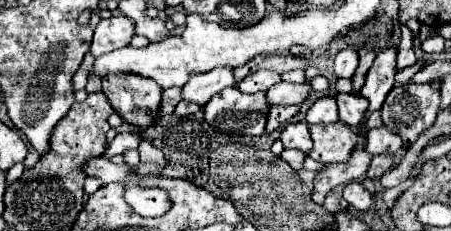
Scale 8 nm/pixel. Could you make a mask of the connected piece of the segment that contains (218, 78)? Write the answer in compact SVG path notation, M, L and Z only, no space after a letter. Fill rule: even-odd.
M219 67L209 73L191 75L189 83L183 87L183 99L193 101L197 105L207 105L213 95L217 95L225 87L235 87L235 77L231 67Z

